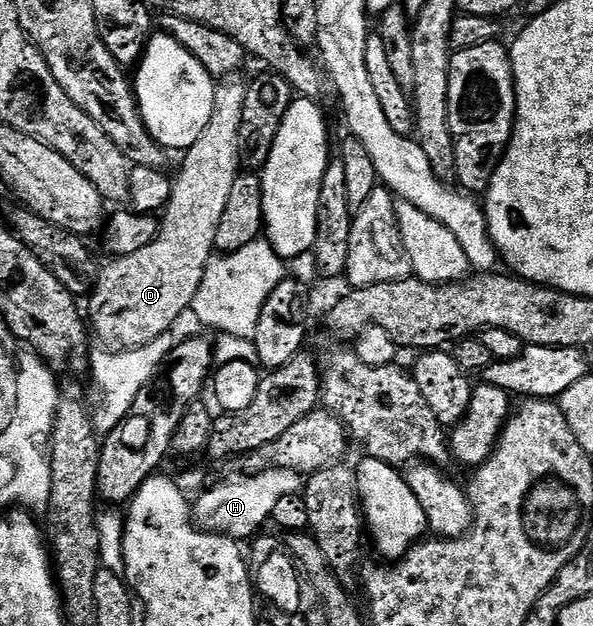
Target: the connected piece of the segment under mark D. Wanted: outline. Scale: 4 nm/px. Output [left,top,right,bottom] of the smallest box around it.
[87,77,246,351]

